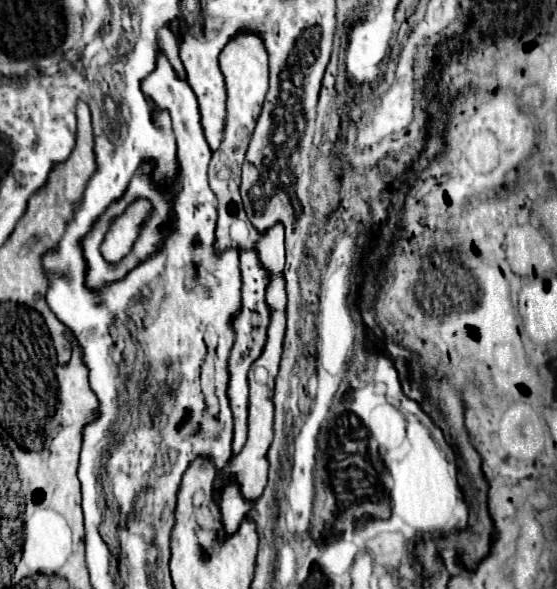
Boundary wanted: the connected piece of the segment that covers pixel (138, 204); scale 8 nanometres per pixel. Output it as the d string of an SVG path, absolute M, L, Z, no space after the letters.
M135 200L127 206L127 212L123 212L123 216L117 216L115 220L111 220L111 232L107 232L107 236L103 238L103 258L109 262L109 264L119 264L119 260L123 260L143 224L151 218L151 212L153 212L153 204L149 200Z

